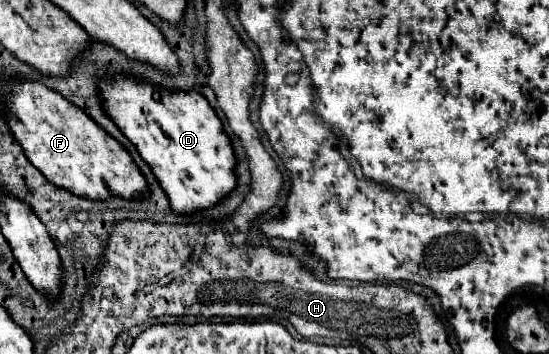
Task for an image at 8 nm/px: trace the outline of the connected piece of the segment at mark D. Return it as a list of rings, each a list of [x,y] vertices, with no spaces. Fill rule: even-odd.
[[[115,76],[107,84],[101,84],[101,96],[109,116],[119,126],[119,130],[137,146],[145,162],[149,162],[153,174],[157,176],[161,188],[171,200],[171,210],[179,216],[193,214],[197,210],[207,210],[221,204],[237,188],[237,158],[231,140],[223,132],[223,124],[215,110],[209,106],[199,92],[165,92],[151,84],[145,84],[131,76]]]

